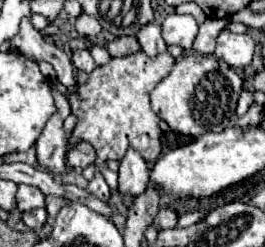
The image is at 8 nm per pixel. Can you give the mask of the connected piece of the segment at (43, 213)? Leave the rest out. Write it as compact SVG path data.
M35 208L23 214L23 222L31 228L31 230L41 230L41 226L47 222L47 210L45 208Z

